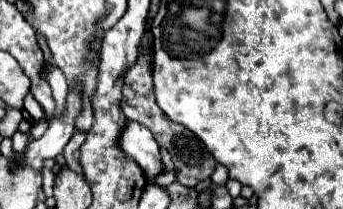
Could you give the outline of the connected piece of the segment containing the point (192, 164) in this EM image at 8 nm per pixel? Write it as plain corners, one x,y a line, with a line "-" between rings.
145,35
143,43
141,43
141,57
137,59
135,67
131,67
125,75
125,85
123,85
123,113
129,121
137,121
141,125
145,125
153,135
155,141
165,147
171,149
175,167
179,169
179,183
185,187
197,187
201,181
209,179
213,169
215,169
215,159
213,155
207,151
207,147
203,147
203,141
199,137
195,137
191,131
187,131
183,125
167,119
167,115
163,115
163,111
159,109
159,105
155,103
155,95
153,95
153,81
151,81
151,63
149,63
151,51
149,51
149,35

